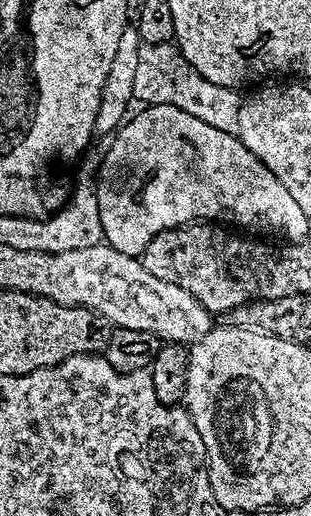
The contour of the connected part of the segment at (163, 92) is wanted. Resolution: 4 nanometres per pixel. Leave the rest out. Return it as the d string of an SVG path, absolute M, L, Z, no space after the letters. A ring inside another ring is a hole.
M173 42L165 44L141 44L137 54L136 76L133 80L133 100L142 105L156 106L169 104L181 108L205 124L218 128L221 132L237 135L239 108L242 97L232 87L213 84L205 80L184 59L179 47ZM239 94L239 95L238 95ZM140 101L140 102L139 102Z

